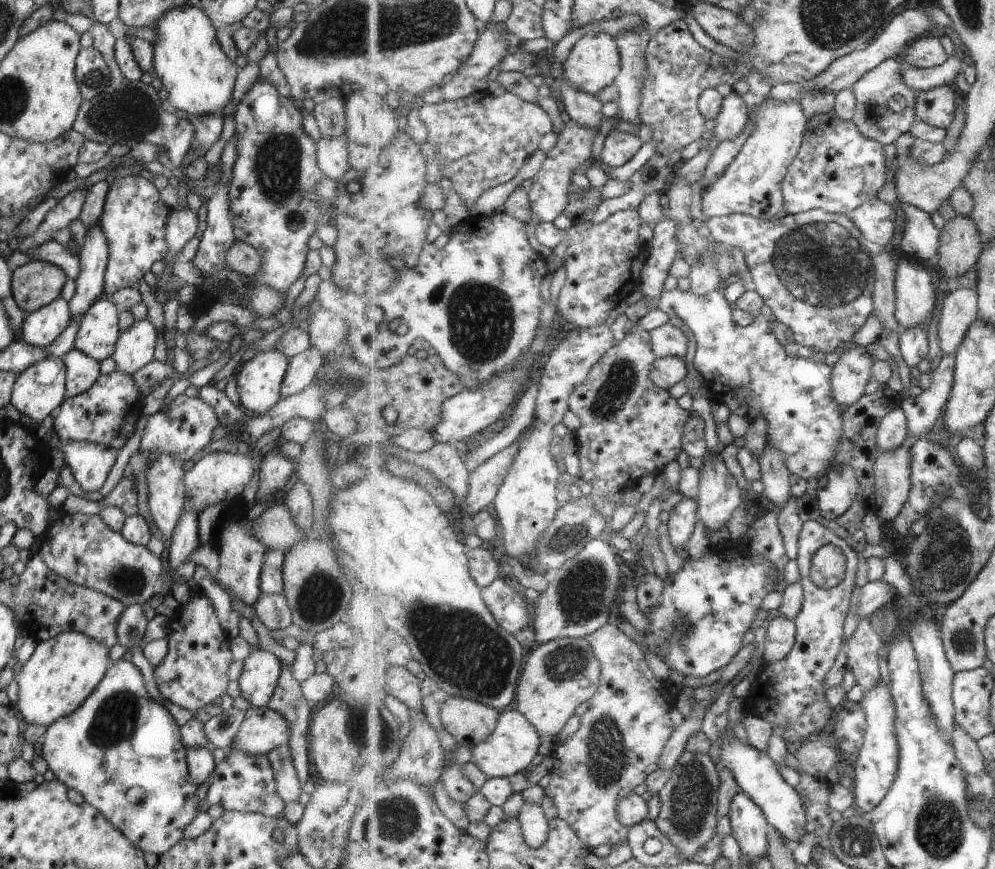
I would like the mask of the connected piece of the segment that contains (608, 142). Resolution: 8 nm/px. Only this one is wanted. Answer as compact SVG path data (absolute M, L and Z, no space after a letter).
M613 127L604 140L601 160L608 166L627 164L643 146L639 133L627 133Z

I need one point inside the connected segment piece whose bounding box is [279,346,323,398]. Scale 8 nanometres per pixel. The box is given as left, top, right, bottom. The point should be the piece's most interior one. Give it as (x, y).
(301, 369)

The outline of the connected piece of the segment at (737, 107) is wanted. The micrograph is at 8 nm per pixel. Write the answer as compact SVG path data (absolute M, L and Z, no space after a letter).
M733 90L724 98L721 112L715 120L713 132L719 141L726 141L741 134L751 118L751 107Z

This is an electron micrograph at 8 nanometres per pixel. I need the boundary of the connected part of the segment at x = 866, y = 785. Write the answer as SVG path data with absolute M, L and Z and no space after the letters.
M880 680L863 696L862 706L866 710L868 727L866 740L857 756L850 762L852 789L857 807L862 814L868 815L890 792L899 770L899 743L896 737L896 704L890 688Z

